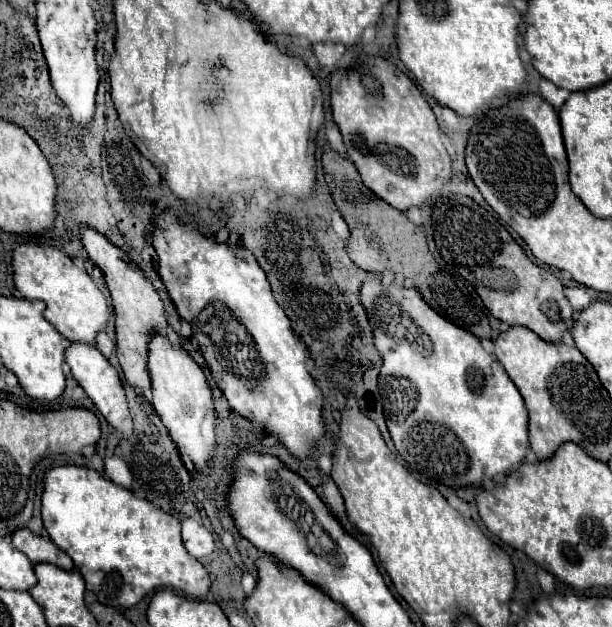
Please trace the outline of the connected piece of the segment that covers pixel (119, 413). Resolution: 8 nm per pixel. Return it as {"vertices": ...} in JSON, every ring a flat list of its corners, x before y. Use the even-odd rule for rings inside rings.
{"vertices":[[75,341,65,349,65,361,71,367,71,373,75,377,75,381,85,389,85,393,91,397,91,401,95,403,95,407,103,413,103,417,125,437,131,435,133,431,133,423,131,423,131,415,129,415,129,407,127,407,127,399,125,399,125,391,123,391,123,383,119,373,115,371,115,367,111,367,111,363,101,355,101,351,91,345,91,343,81,343]]}

